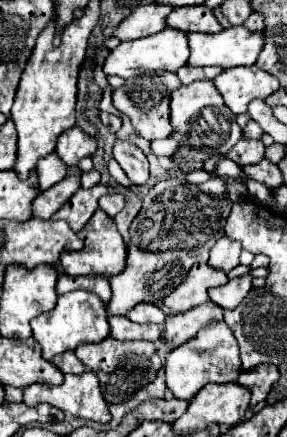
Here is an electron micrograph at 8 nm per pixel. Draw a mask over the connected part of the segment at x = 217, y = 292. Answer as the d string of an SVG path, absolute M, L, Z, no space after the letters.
M246 274L240 278L228 280L224 286L210 288L208 296L216 306L224 310L234 310L244 300L244 296L250 292L250 288L252 288L252 276Z

